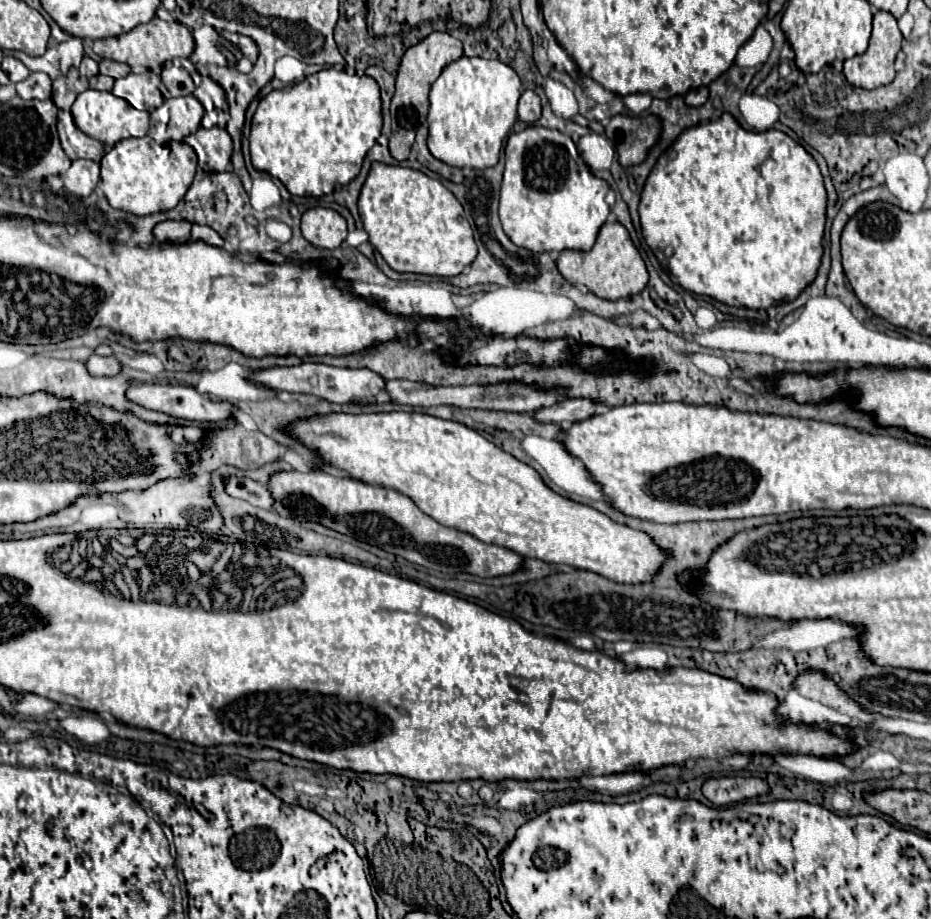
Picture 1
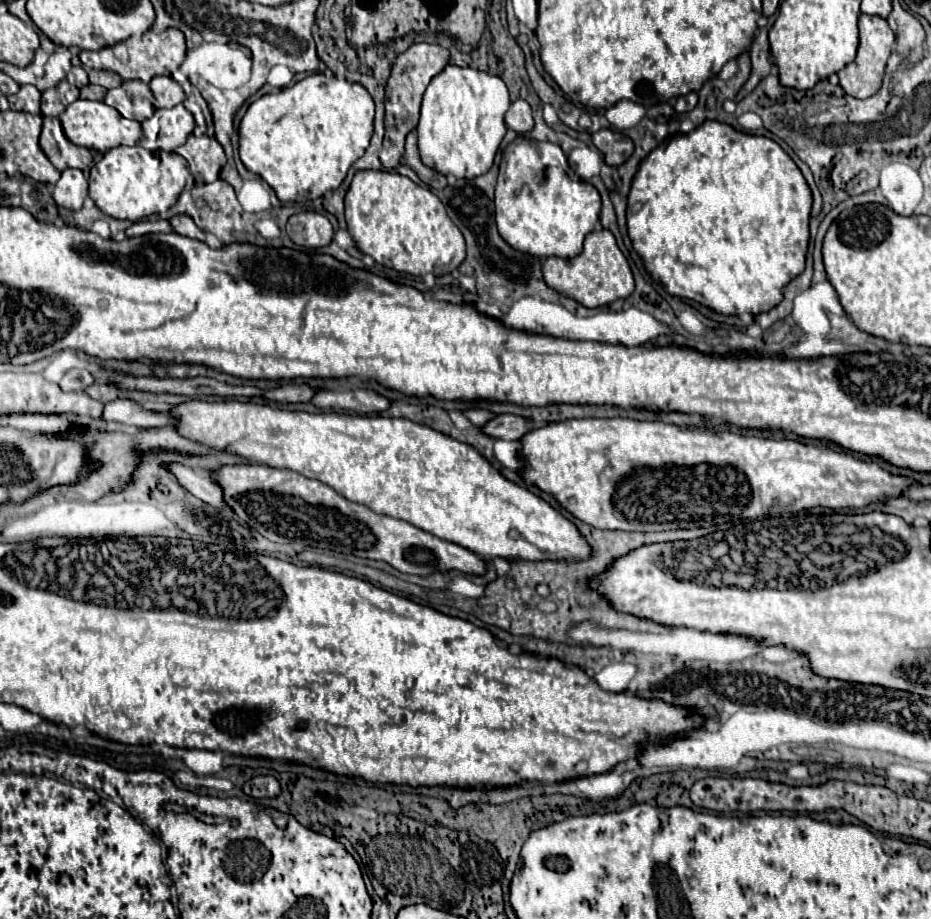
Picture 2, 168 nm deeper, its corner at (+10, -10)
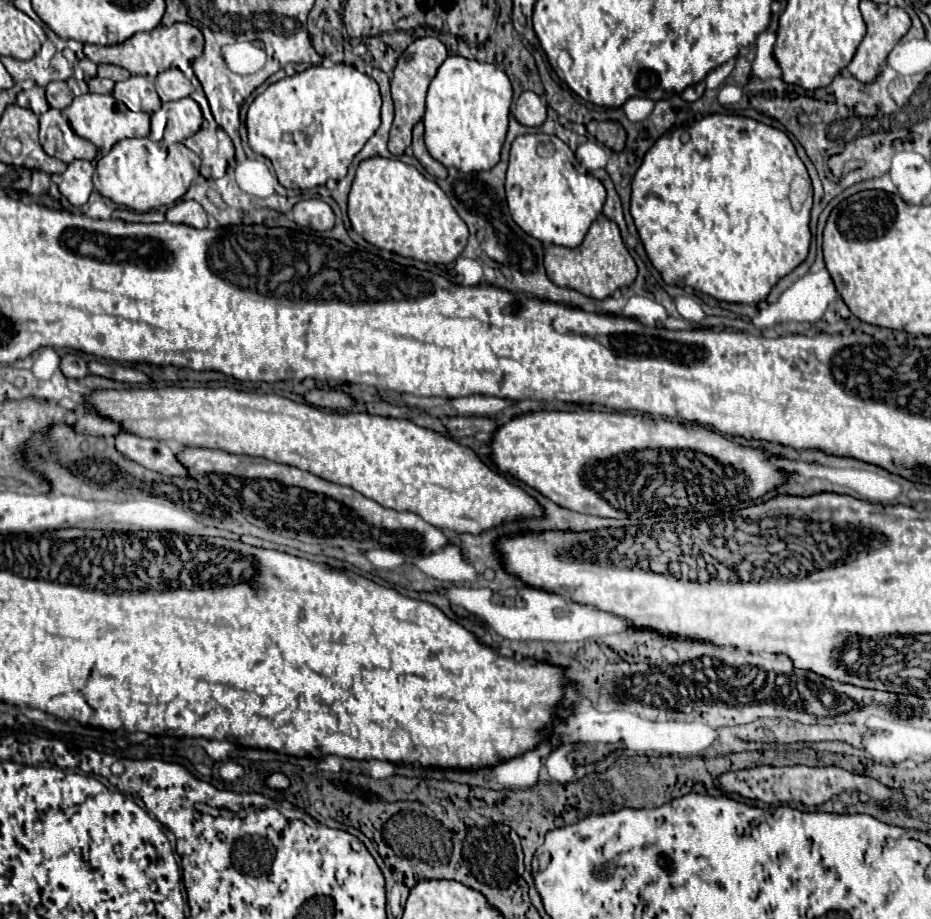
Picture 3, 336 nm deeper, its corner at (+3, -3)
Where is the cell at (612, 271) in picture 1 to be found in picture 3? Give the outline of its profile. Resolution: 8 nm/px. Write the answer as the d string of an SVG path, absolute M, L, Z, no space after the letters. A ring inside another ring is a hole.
M611 220L593 222L581 246L573 250L563 248L563 246L553 246L553 244L547 246L545 248L545 268L553 284L573 288L595 300L609 298L615 290L623 286L631 286L633 280L637 278L637 264L623 244L619 226Z

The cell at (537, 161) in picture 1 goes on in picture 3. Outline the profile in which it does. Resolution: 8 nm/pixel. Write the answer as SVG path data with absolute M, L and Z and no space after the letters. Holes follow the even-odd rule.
M523 134L513 140L505 178L511 218L539 242L577 248L605 204L605 188L591 174L581 174L565 156L565 144L549 134Z

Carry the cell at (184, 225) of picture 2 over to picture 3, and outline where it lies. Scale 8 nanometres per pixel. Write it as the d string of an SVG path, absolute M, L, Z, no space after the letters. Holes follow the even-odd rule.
M181 200L175 206L167 210L167 220L173 224L187 224L193 228L205 228L207 226L207 214L201 208L201 204L191 200Z

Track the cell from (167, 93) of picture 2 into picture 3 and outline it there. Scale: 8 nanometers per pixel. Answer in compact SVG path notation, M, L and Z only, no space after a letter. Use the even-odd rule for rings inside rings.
M171 68L161 72L155 80L155 86L157 86L157 92L159 92L159 98L163 102L169 102L169 100L181 100L181 98L187 98L191 96L193 92L193 86L191 82L183 76L183 72L179 68Z

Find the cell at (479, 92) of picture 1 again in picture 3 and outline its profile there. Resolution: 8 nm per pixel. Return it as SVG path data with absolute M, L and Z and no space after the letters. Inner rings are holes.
M449 56L437 70L426 96L426 109L423 116L424 142L435 160L445 168L457 168L461 172L481 172L491 170L499 162L501 146L505 142L509 112L513 104L513 88L505 72L493 64L483 64L477 60L467 60L463 56Z

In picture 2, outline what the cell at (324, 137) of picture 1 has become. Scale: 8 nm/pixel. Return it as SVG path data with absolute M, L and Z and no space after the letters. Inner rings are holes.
M314 73L314 75L308 75L304 77L302 81L294 83L292 87L286 87L286 89L280 89L276 93L268 93L268 95L262 95L260 99L256 99L254 103L250 103L246 115L242 117L242 123L238 128L239 135L239 155L242 159L242 163L246 165L248 171L260 175L274 191L276 191L276 197L280 201L308 201L308 199L318 199L322 197L326 191L334 191L340 187L340 183L344 181L346 177L346 171L350 169L350 165L360 159L360 155L364 155L368 143L370 143L370 137L374 132L374 101L370 97L370 93L360 85L360 83L348 83L346 79L336 79L336 77L330 77L330 75L324 75L324 73Z

